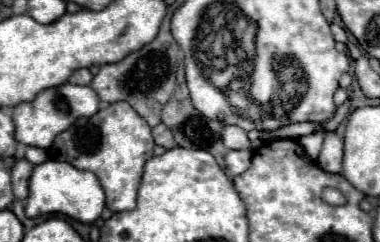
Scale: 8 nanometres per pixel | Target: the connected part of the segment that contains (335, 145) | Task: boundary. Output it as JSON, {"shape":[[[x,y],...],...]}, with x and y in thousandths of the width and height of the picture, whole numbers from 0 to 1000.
{"shape":[[[884,545],[858,554],[842,645],[837,645],[837,669],[847,678],[847,694],[858,711],[874,711],[874,719],[900,711],[900,603],[905,603],[900,570]]]}

